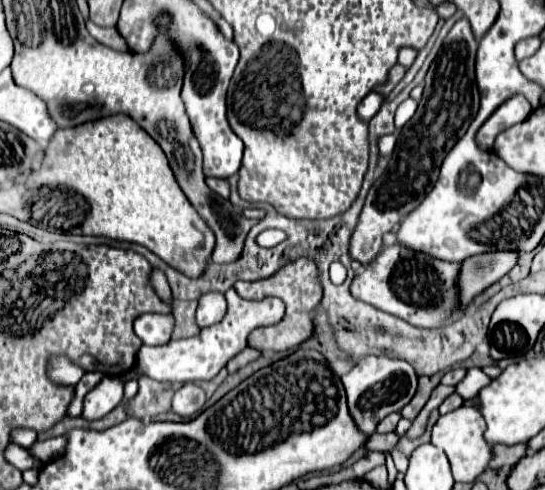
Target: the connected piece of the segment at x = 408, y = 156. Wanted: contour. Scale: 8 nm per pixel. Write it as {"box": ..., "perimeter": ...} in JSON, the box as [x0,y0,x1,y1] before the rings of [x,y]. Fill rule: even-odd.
{"box":[350,18,480,264],"perimeter":[[[466,18],[458,20],[448,32],[448,36],[444,38],[442,48],[426,74],[426,86],[416,114],[400,130],[400,134],[410,134],[398,138],[396,142],[398,148],[390,158],[392,164],[400,162],[400,166],[388,168],[376,180],[376,184],[370,188],[366,196],[364,208],[358,216],[358,224],[350,236],[350,258],[368,264],[380,252],[382,234],[390,232],[402,220],[406,202],[408,202],[408,212],[412,212],[422,202],[430,186],[430,176],[432,174],[438,176],[444,156],[470,126],[470,120],[478,112],[478,100],[480,100],[478,86],[474,80],[476,50],[478,50],[478,42],[472,34],[470,22]]]}

